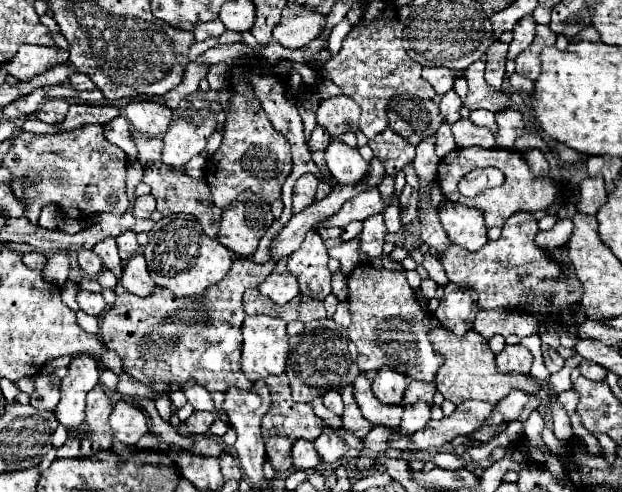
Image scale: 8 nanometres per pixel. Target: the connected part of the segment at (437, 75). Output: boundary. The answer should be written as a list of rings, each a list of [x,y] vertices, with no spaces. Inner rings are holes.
[[[423,68],[423,78],[435,88],[437,94],[447,94],[453,88],[453,78],[449,68]]]

